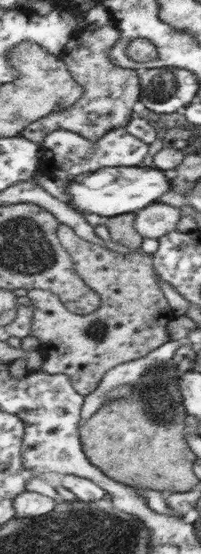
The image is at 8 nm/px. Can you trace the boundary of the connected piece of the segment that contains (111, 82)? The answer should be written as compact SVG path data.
M113 24L94 30L76 31L76 34L72 35L59 59L66 65L72 80L82 87L82 94L72 106L50 112L47 116L27 125L20 132L21 138L41 145L46 134L56 130L66 130L94 143L106 132L128 124L132 106L140 94L140 87L138 70L119 67L110 60L110 49L120 35L121 33Z

